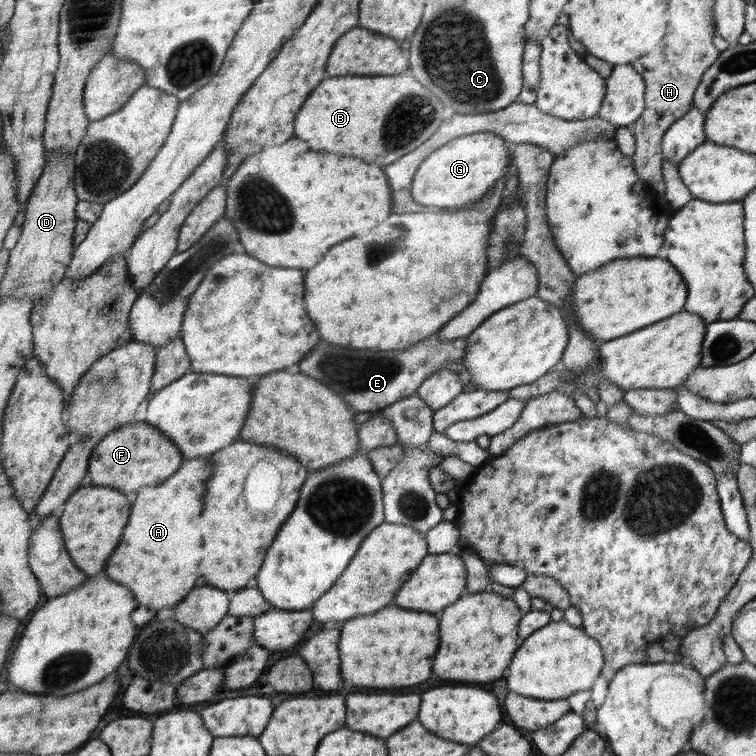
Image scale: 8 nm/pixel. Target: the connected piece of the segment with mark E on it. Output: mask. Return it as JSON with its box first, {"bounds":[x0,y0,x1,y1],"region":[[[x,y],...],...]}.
{"bounds":[299,332,467,414],"region":[[[437,332],[428,339],[411,345],[409,349],[363,350],[363,352],[355,350],[355,364],[351,348],[321,344],[299,366],[303,374],[315,376],[317,380],[323,380],[323,384],[334,389],[357,414],[377,412],[397,403],[398,400],[417,395],[421,384],[435,372],[451,370],[462,376],[465,372],[463,361],[467,353],[467,343],[467,337],[443,341]]]}

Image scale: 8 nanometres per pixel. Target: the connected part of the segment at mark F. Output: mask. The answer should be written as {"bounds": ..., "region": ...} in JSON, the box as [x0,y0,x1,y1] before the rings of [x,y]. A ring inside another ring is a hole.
{"bounds":[88,418,183,494],"region":[[[140,418],[135,423],[126,424],[113,431],[95,444],[90,457],[88,474],[92,484],[119,488],[123,494],[137,492],[141,486],[159,486],[171,478],[183,464],[181,450],[158,428]]]}

